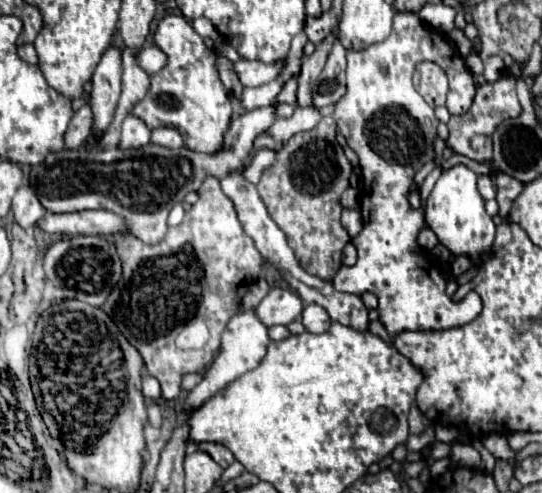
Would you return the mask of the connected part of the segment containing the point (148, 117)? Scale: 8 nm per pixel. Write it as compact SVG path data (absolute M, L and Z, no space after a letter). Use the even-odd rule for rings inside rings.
M165 16L155 32L155 44L167 54L167 66L151 76L151 88L141 104L133 108L149 128L173 126L183 138L185 146L195 152L215 154L223 148L223 136L231 122L233 108L231 94L223 88L215 66L215 52L203 44L203 38L191 28L183 16Z

